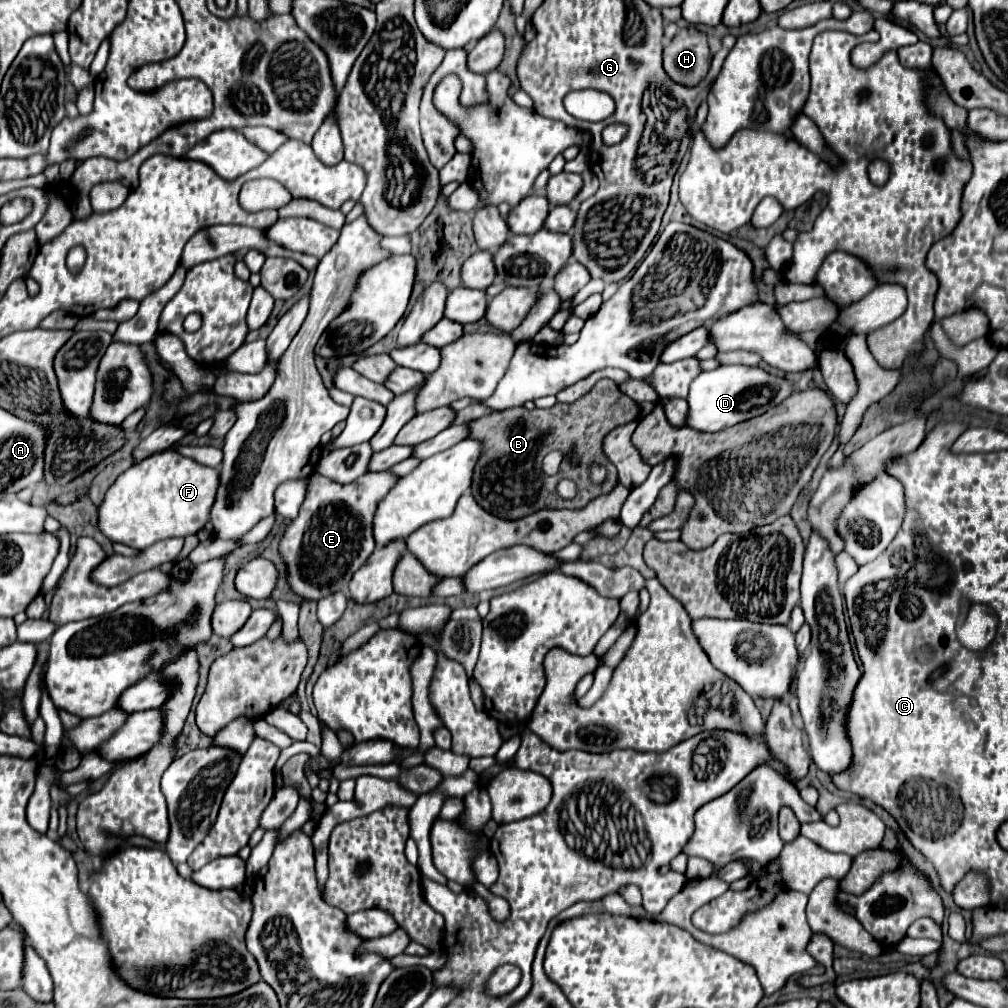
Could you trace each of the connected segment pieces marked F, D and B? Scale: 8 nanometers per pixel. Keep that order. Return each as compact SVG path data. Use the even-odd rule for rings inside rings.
M166 449L132 465L116 479L100 505L98 525L112 543L134 549L146 549L170 537L188 537L208 523L216 491L218 469Z
M722 365L712 371L700 373L690 383L688 415L684 427L690 427L694 431L704 431L704 433L722 431L726 427L732 427L736 423L766 413L768 409L780 405L788 395L792 395L792 383L776 375L768 375L760 367Z
M602 379L578 401L566 405L556 403L550 409L524 409L512 407L506 411L494 411L480 419L474 419L470 425L470 439L478 439L482 443L482 457L478 457L478 465L474 467L470 493L478 501L482 509L490 515L516 521L538 509L582 509L594 497L610 493L618 483L616 467L602 453L602 439L614 427L630 423L638 419L640 407L626 397L618 385L610 379ZM550 451L562 451L570 455L570 451L578 451L580 465L572 467L570 461L562 461L560 471L554 477L548 477L542 471L542 459ZM598 463L606 467L608 475L604 483L592 483L588 477L588 469ZM560 479L572 479L578 485L578 495L570 501L564 501L556 495L556 483Z

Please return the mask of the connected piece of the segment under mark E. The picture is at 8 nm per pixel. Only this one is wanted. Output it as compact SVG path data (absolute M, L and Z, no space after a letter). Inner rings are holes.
M318 473L310 477L308 495L300 507L300 513L294 521L290 521L282 533L282 539L278 543L280 557L286 565L286 579L290 589L302 597L304 601L320 601L326 595L332 595L336 591L344 591L352 579L352 575L366 563L366 559L374 551L374 537L372 537L372 517L380 503L380 499L394 487L398 479L388 473L364 473L358 481L352 483L336 483L330 481Z

